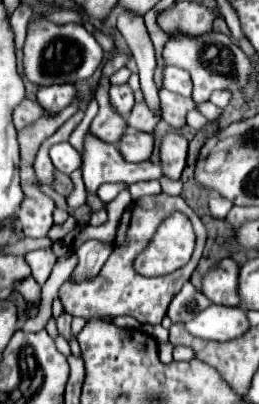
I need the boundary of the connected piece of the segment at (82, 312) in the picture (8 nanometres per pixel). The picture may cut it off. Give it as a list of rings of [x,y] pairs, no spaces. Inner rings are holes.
[[[155,194],[155,196],[145,196],[137,202],[131,202],[119,222],[119,230],[117,230],[117,238],[115,238],[115,248],[111,252],[111,256],[107,258],[105,266],[101,268],[99,276],[89,280],[89,282],[81,282],[81,284],[71,284],[69,280],[61,286],[59,290],[59,298],[65,306],[65,312],[69,312],[73,318],[85,318],[85,320],[105,320],[105,322],[113,322],[115,316],[127,314],[133,316],[135,320],[139,320],[141,324],[161,324],[163,316],[167,314],[167,306],[173,300],[173,296],[181,290],[183,282],[189,280],[189,276],[193,274],[193,270],[199,264],[203,246],[205,246],[205,226],[199,220],[199,216],[187,206],[187,202],[181,196],[167,196],[167,194]],[[169,212],[183,212],[191,222],[193,222],[193,230],[195,230],[195,252],[191,256],[191,260],[170,274],[157,276],[157,278],[145,278],[135,274],[133,270],[133,258],[147,246],[147,240],[153,236],[153,232],[157,230],[157,226],[161,224],[163,216]]]

